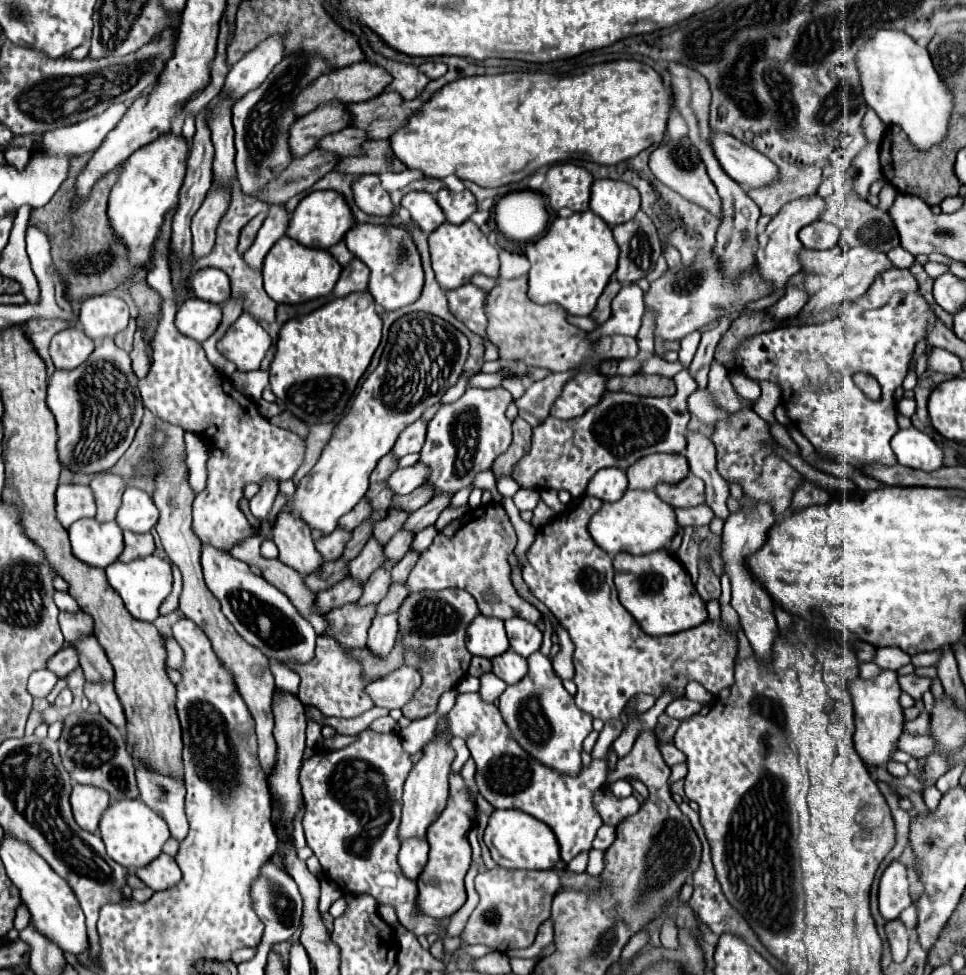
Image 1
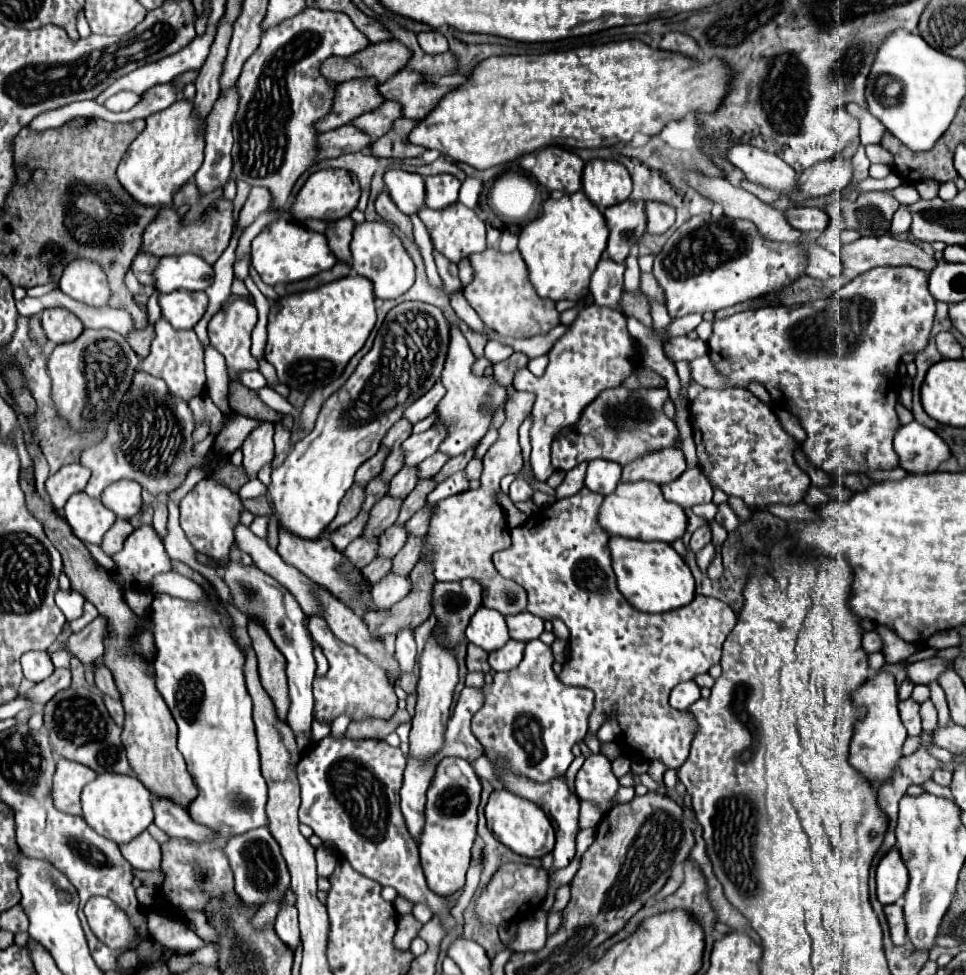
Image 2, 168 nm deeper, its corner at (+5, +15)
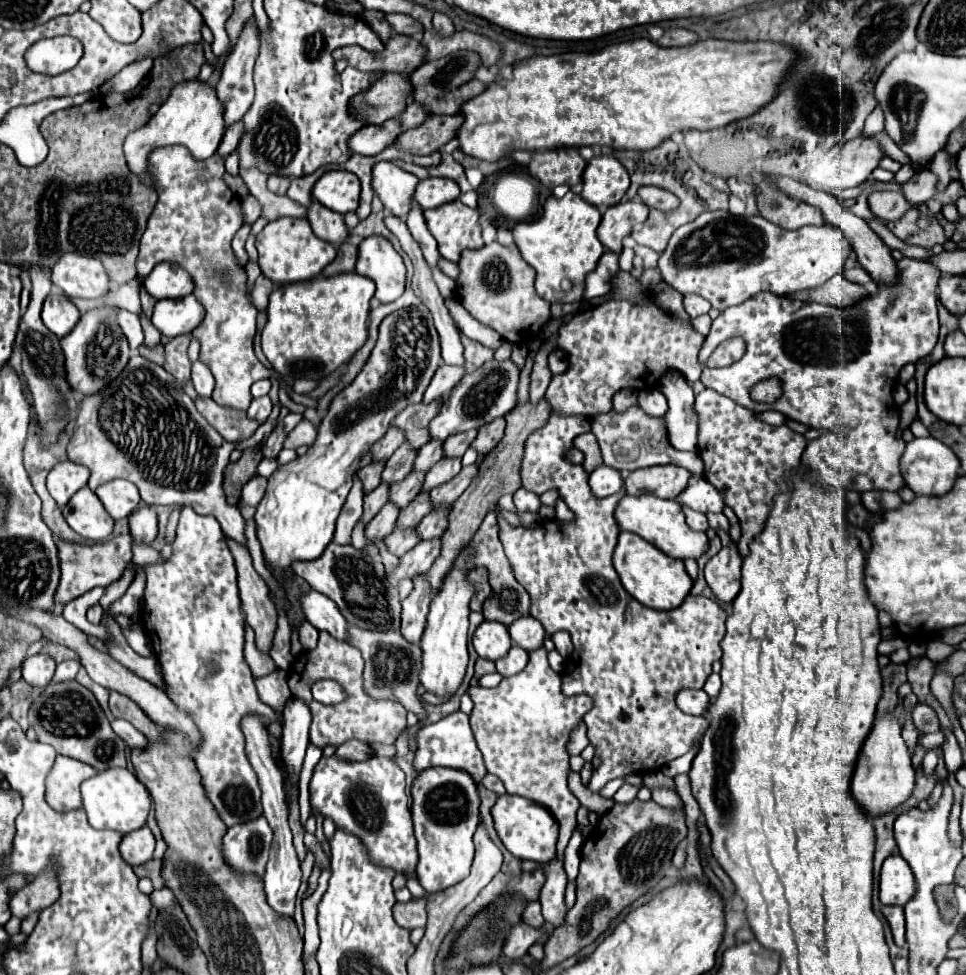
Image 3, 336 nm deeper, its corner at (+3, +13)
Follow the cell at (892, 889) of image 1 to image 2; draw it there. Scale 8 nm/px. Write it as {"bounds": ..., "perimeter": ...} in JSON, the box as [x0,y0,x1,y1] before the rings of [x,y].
{"bounds":[876,847,908,905],"perimeter":[[[892,847],[876,869],[876,893],[882,905],[896,903],[908,887],[908,869],[900,857],[900,851]]]}

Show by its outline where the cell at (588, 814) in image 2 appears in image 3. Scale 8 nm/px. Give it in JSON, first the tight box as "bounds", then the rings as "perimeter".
{"bounds":[614,783,640,803],"perimeter":[[[624,783],[624,785],[616,791],[614,801],[616,801],[616,803],[630,803],[630,801],[636,799],[638,789],[640,789],[640,787],[634,787],[634,785],[630,785],[630,783]]]}

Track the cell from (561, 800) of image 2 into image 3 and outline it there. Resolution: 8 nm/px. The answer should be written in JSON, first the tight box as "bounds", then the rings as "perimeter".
{"bounds":[540,861,566,927],"perimeter":[[[550,861],[546,867],[546,885],[542,887],[540,893],[540,903],[542,903],[542,917],[552,923],[554,927],[564,923],[566,917],[566,905],[564,905],[564,889],[566,889],[566,871],[562,863]]]}

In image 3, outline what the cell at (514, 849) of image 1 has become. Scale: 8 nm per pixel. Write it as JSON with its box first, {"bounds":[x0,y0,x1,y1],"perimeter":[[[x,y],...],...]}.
{"bounds":[492,793,558,863],"perimeter":[[[506,793],[506,795],[498,797],[496,805],[492,807],[492,817],[494,817],[494,827],[498,831],[500,841],[514,857],[530,859],[536,863],[548,863],[554,859],[558,827],[556,827],[556,819],[552,819],[552,815],[550,815],[550,811],[546,811],[538,803],[532,803],[524,797]]]}

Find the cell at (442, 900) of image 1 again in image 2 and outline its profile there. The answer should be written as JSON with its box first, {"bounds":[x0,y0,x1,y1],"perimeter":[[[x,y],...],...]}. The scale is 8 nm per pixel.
{"bounds":[420,757,480,897],"perimeter":[[[444,757],[428,789],[426,825],[420,837],[420,859],[428,887],[442,897],[454,895],[464,887],[464,877],[470,865],[470,849],[476,839],[476,811],[480,803],[480,781],[466,759]]]}

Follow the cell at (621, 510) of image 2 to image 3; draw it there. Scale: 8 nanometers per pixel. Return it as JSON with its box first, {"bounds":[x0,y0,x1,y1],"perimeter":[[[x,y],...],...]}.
{"bounds":[616,493,708,559],"perimeter":[[[642,493],[640,497],[626,495],[616,509],[616,521],[620,529],[632,531],[658,547],[662,553],[672,555],[672,559],[698,559],[708,551],[708,537],[702,531],[692,531],[684,519],[682,507],[676,501],[664,501],[650,493]]]}

